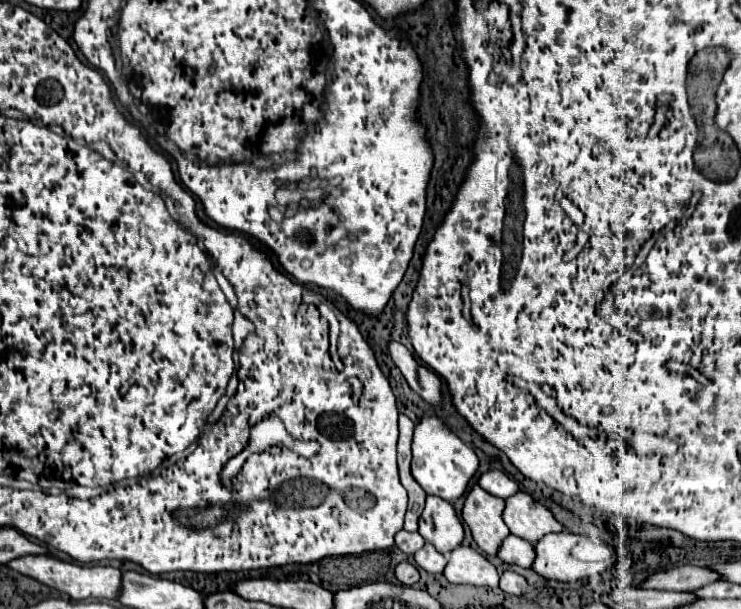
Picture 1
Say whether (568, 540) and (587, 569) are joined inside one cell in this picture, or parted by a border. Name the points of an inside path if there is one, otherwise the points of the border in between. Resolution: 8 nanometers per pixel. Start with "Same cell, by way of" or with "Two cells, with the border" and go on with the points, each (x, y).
Same cell, by way of (564, 566)

